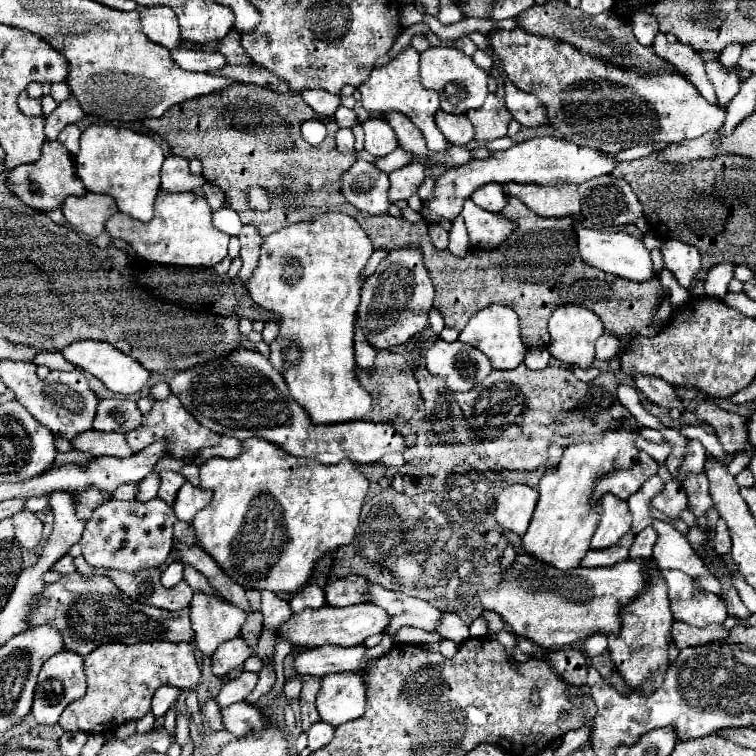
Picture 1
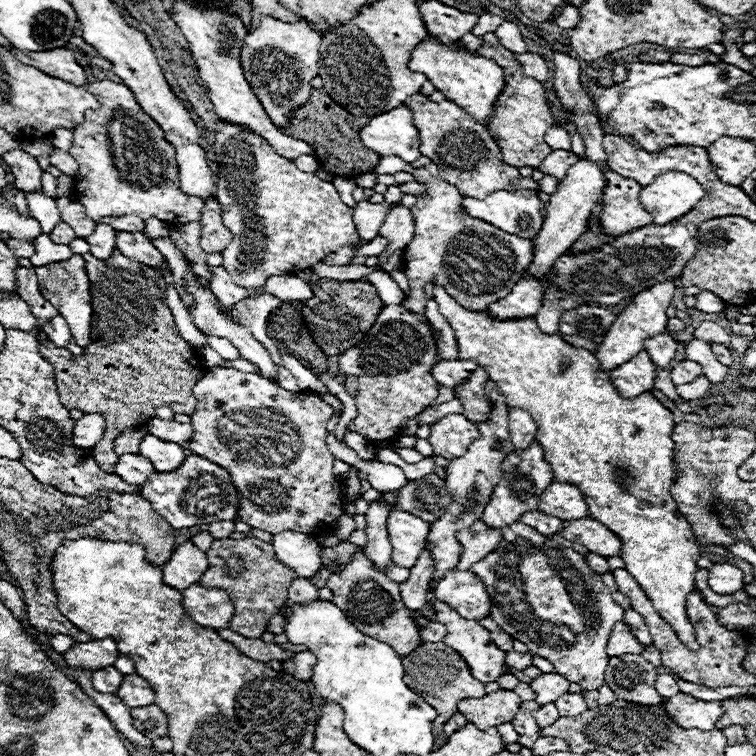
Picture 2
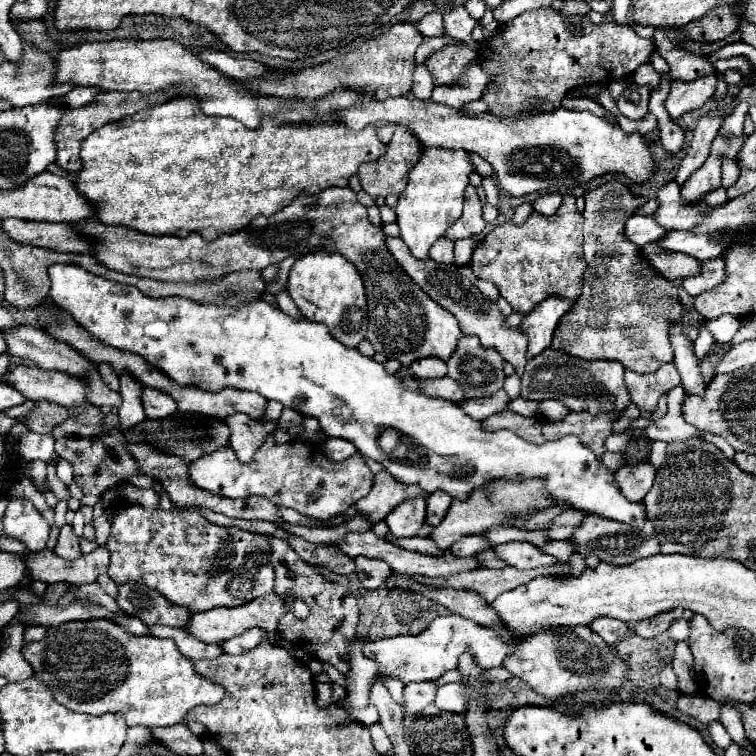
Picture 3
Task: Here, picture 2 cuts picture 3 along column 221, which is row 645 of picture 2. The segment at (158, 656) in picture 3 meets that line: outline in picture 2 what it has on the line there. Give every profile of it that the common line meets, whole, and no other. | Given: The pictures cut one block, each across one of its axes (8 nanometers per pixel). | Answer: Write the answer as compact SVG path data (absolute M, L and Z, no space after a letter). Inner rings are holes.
M434 288L434 300L438 302L440 306L440 312L442 316L446 318L446 322L454 328L456 332L456 340L458 340L458 358L460 360L476 360L478 366L482 366L488 374L490 380L494 380L498 384L498 390L506 396L506 404L508 406L514 406L514 408L522 408L526 412L530 412L530 416L534 418L534 422L538 424L538 432L536 432L536 440L538 444L542 444L542 450L544 450L544 456L546 456L546 462L554 468L554 480L558 482L570 482L578 488L582 488L584 496L586 496L586 504L588 504L588 512L594 520L600 520L600 524L604 524L608 530L612 530L620 542L622 542L622 560L626 564L626 570L634 576L634 580L638 580L640 588L646 592L646 596L652 600L654 608L658 610L658 614L672 626L672 630L676 632L676 636L686 644L686 648L690 650L698 650L700 644L696 642L696 632L694 632L694 626L692 622L688 620L688 614L686 614L686 596L694 590L694 576L698 572L698 558L700 558L700 546L696 542L696 536L692 532L692 526L688 524L688 520L684 518L684 514L678 510L672 494L670 494L670 486L674 484L674 478L676 478L676 468L674 468L674 462L672 462L672 456L674 456L674 440L672 440L672 428L674 428L674 414L662 406L662 402L658 398L652 396L652 392L646 392L646 394L640 394L636 398L622 398L616 388L612 386L610 382L610 376L608 372L600 372L600 364L598 360L594 358L592 352L588 350L582 350L582 348L572 348L570 344L566 344L562 340L562 336L548 336L544 332L538 330L538 326L534 324L534 318L526 318L526 320L506 320L506 322L496 322L496 320L490 320L490 316L486 312L470 312L466 308L462 308L452 296L446 294L444 288Z

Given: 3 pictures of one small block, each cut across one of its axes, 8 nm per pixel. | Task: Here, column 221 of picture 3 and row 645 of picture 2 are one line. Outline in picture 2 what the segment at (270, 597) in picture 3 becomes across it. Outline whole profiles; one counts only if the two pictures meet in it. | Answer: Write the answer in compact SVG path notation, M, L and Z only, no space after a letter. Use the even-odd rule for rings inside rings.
M624 622L614 624L614 628L610 632L608 648L606 648L608 656L622 656L626 652L638 652L638 654L642 654L642 650L644 650L642 644L634 638L634 634L628 628L628 624L624 624Z

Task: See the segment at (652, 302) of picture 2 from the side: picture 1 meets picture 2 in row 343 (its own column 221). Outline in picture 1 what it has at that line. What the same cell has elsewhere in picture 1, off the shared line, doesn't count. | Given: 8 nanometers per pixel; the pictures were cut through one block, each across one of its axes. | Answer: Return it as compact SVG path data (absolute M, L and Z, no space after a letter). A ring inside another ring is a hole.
M196 594L190 606L190 618L196 632L196 648L206 658L212 656L222 642L240 636L246 612L216 596Z

